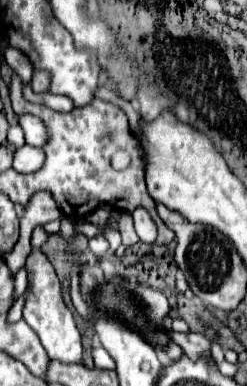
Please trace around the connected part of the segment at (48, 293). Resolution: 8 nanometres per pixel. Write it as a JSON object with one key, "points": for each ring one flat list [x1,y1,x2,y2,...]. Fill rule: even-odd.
{"points":[[32,251,26,261,26,269,30,275,30,293,28,293,28,299,24,305,24,321,36,331,36,335,40,337,50,359,56,359,66,365,82,363,82,353,84,353,82,335,76,329,70,309,62,301,62,293,60,293,62,287,60,287,56,273,54,273,54,267,42,255,42,251]]}

